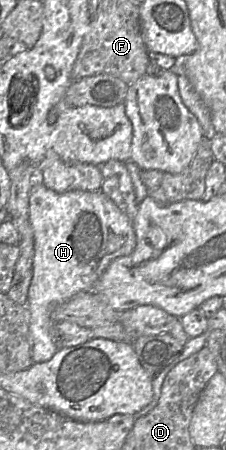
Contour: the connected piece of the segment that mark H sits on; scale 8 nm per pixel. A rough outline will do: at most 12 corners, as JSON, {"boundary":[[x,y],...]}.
{"boundary":[[99,191],[29,195],[33,363],[52,311],[130,255],[130,220]]}

